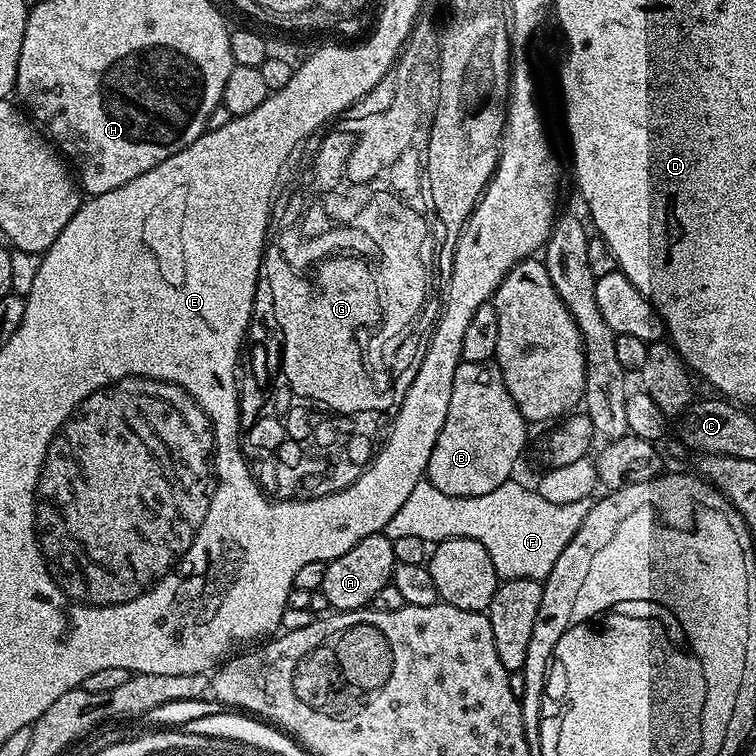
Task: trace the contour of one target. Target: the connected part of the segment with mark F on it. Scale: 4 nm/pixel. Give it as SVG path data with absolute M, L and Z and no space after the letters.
M427 478L422 479L414 490L410 490L406 502L398 506L383 533L391 541L413 537L439 542L465 536L486 546L486 554L490 554L490 562L494 562L497 577L504 580L530 578L543 582L550 570L554 570L558 554L562 554L570 538L578 534L578 526L586 522L586 514L590 514L594 500L587 496L565 504L546 502L539 490L527 488L518 480L507 480L498 486L498 490L490 490L490 494L447 496Z

